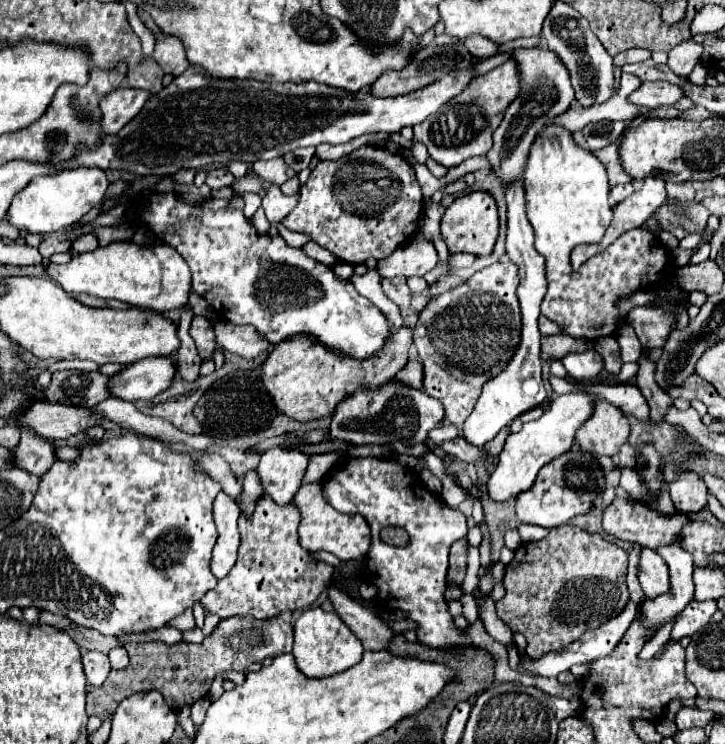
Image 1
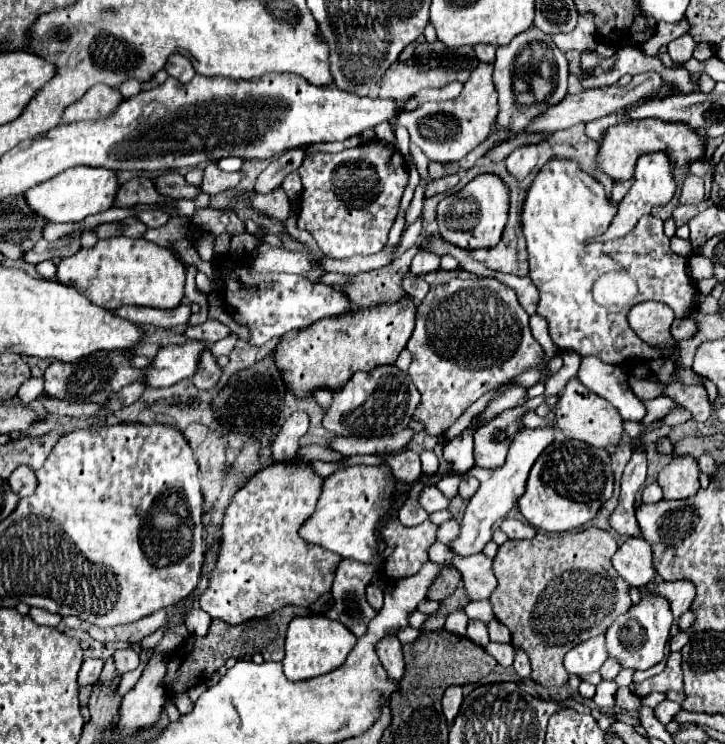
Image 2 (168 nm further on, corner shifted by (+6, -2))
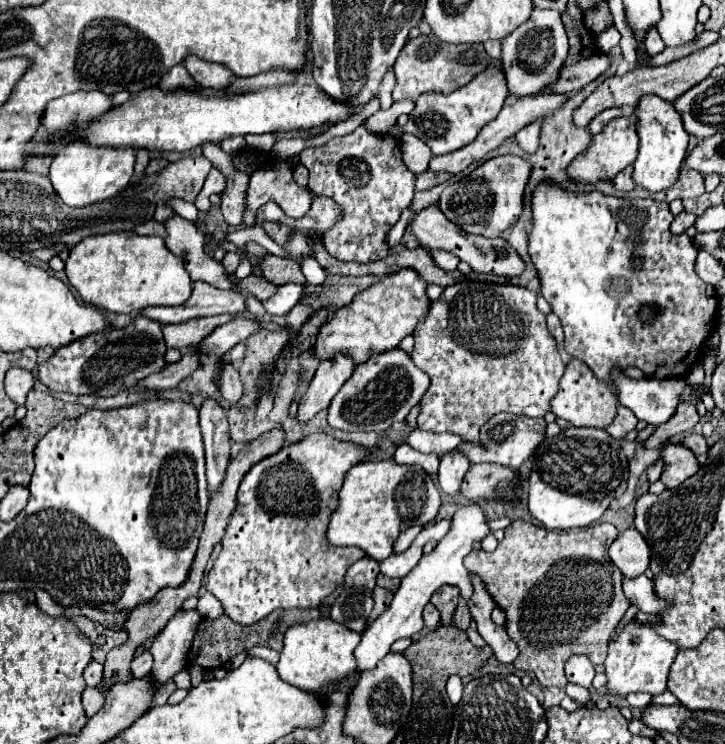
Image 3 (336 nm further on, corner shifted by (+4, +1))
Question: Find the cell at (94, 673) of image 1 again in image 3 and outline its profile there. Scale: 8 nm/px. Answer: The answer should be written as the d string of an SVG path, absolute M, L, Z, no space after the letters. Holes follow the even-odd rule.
M90 662L84 670L84 680L88 686L98 686L102 680L102 664L100 662Z

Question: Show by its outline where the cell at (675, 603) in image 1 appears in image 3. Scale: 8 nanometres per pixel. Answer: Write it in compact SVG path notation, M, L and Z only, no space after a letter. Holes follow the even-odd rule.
M638 620L628 622L610 642L606 656L606 676L608 676L608 692L612 696L628 696L632 692L648 692L652 696L662 694L668 688L668 670L678 654L676 644L656 634L654 628L640 624Z

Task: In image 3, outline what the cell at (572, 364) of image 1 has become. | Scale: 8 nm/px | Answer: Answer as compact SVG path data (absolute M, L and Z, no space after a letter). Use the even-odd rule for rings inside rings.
M620 368L610 370L610 384L622 406L632 410L638 420L656 426L672 416L680 402L678 396L686 390L684 378L632 380Z

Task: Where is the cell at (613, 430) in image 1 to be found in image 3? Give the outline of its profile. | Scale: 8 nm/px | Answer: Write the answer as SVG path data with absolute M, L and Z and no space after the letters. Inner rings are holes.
M570 360L568 366L566 366L566 372L560 380L560 390L558 394L552 398L552 412L570 422L572 426L588 426L588 428L600 428L600 430L606 430L614 418L616 418L616 410L618 410L618 398L616 394L612 392L612 388L598 380L592 370L580 362L580 360Z

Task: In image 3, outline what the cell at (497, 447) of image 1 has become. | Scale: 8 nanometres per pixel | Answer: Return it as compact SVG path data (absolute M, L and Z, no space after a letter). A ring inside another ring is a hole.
M500 412L492 416L482 428L480 428L480 440L478 444L466 442L458 446L460 452L464 452L472 464L478 462L492 462L500 466L508 466L512 470L518 470L534 452L534 448L542 442L546 422L544 418L530 418L530 416L516 416L512 412Z

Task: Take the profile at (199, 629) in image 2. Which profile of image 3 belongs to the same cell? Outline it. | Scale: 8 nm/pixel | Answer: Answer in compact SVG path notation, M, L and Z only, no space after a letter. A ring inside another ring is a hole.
M208 592L198 598L198 606L196 608L198 608L200 618L206 618L206 620L214 620L214 618L224 614L224 610L220 608L220 602L212 594L208 594Z

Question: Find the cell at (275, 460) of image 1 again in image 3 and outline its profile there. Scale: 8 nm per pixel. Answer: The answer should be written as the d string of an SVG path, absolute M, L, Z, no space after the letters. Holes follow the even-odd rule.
M336 356L332 360L320 362L308 392L302 396L296 412L296 422L306 424L310 418L314 418L320 410L326 410L332 402L332 398L340 392L344 382L352 376L354 362L348 356Z

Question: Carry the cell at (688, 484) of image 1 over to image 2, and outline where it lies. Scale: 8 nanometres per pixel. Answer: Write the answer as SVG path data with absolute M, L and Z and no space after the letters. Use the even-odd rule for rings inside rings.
M676 455L660 475L658 485L664 491L664 499L688 499L700 489L698 463L690 455Z

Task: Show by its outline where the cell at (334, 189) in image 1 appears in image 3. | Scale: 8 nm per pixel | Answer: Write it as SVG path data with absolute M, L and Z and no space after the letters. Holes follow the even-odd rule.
M358 126L352 134L332 138L318 148L300 152L300 164L310 170L308 190L314 196L334 198L342 208L340 220L324 232L324 248L344 262L374 262L388 256L388 232L414 196L416 176L406 168L400 142L390 134L370 134Z

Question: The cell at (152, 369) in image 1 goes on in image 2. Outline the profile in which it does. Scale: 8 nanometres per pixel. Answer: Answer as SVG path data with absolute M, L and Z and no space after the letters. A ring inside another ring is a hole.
M188 341L184 345L168 345L158 351L152 365L144 369L144 381L148 387L170 387L186 377L192 377L198 369L200 357L206 351L204 343Z

